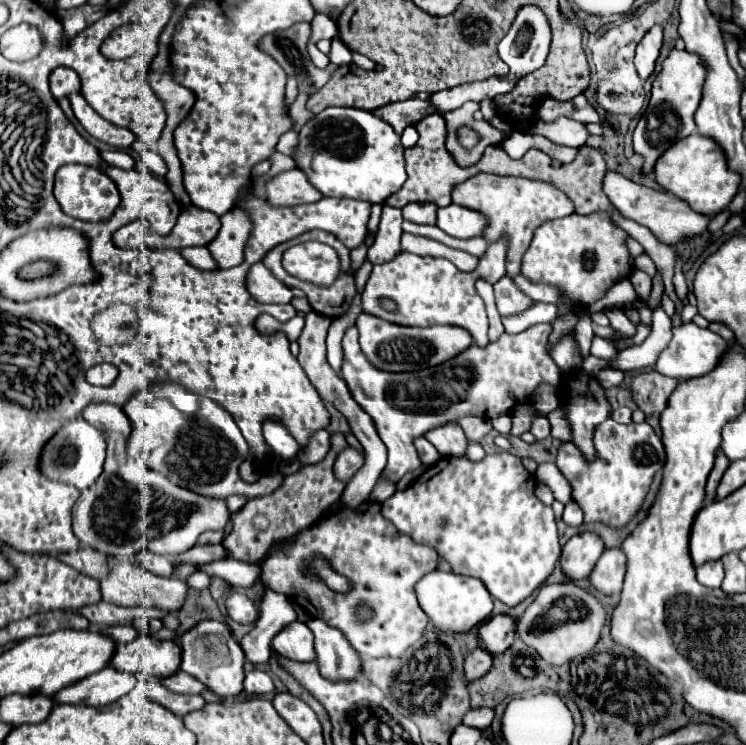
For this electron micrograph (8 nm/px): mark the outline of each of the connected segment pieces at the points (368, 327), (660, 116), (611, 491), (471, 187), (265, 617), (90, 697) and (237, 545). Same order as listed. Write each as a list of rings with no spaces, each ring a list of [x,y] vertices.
[[[360,313],[356,319],[356,327],[360,331],[360,349],[368,357],[368,361],[382,371],[416,371],[422,367],[434,367],[458,353],[466,351],[472,345],[472,337],[466,329],[454,325],[432,325],[432,327],[404,327],[370,313]]]
[[[674,49],[662,63],[662,71],[652,85],[650,105],[634,129],[634,153],[644,157],[644,167],[642,167],[644,175],[654,171],[658,157],[668,147],[672,147],[676,141],[680,141],[696,131],[694,113],[702,99],[704,77],[706,77],[706,69],[704,69],[702,61],[698,61],[698,55],[694,55],[694,53]]]
[[[606,419],[594,431],[594,461],[586,461],[582,451],[572,443],[562,443],[558,447],[556,467],[566,477],[572,487],[572,499],[584,511],[584,521],[604,521],[612,527],[624,527],[640,509],[652,477],[664,467],[664,447],[660,437],[648,423],[622,425],[614,419]]]
[[[478,173],[464,183],[456,185],[452,189],[452,203],[458,203],[462,207],[476,209],[488,217],[488,229],[486,229],[486,241],[498,241],[502,233],[510,237],[510,249],[508,249],[508,261],[506,271],[510,277],[516,277],[520,273],[522,257],[526,249],[530,247],[534,229],[542,225],[544,221],[552,221],[558,217],[568,217],[574,213],[572,201],[552,183],[538,181],[538,179],[520,179],[520,177],[500,177],[500,175],[488,175]]]
[[[264,587],[264,598],[261,605],[260,617],[254,629],[242,637],[240,645],[246,653],[246,659],[254,665],[266,663],[270,659],[270,643],[282,627],[296,619],[296,609],[292,601],[272,589]]]
[[[106,667],[94,675],[88,675],[54,695],[58,703],[72,705],[92,705],[100,707],[106,703],[114,703],[134,689],[134,675],[116,671],[114,667]]]
[[[332,433],[332,447],[324,461],[316,465],[304,465],[298,473],[286,475],[282,485],[272,495],[254,497],[238,513],[234,513],[232,515],[234,529],[222,543],[226,547],[228,559],[244,563],[260,563],[266,559],[272,545],[298,535],[302,529],[316,523],[322,517],[322,513],[334,507],[342,499],[342,491],[346,485],[334,475],[334,461],[344,447],[348,447],[344,435]]]

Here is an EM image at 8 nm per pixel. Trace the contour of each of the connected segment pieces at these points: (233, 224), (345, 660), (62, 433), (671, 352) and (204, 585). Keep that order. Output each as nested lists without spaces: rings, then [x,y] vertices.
[[[236,207],[228,211],[220,221],[222,229],[218,237],[208,245],[208,249],[218,265],[240,265],[244,261],[244,247],[252,233],[252,219],[244,209]]]
[[[308,619],[306,625],[316,637],[316,663],[320,673],[330,681],[358,679],[362,661],[358,651],[346,641],[346,635],[340,629],[326,625],[322,619]]]
[[[76,417],[66,421],[66,425],[62,425],[62,429],[58,429],[58,433],[50,441],[46,441],[46,445],[42,447],[42,461],[38,461],[38,465],[42,465],[42,473],[46,473],[46,477],[50,477],[52,481],[68,481],[70,485],[84,491],[102,473],[104,459],[106,441],[102,437],[102,431],[94,429],[82,417]]]
[[[694,323],[688,325],[680,325],[672,329],[674,337],[668,343],[668,347],[660,353],[660,359],[656,361],[656,371],[660,371],[666,377],[674,377],[674,379],[694,379],[694,377],[702,377],[706,373],[710,373],[714,369],[714,365],[718,365],[720,357],[724,355],[724,351],[728,349],[728,343],[716,335],[710,329],[700,329]]]
[[[196,571],[194,575],[190,575],[188,579],[188,585],[196,591],[202,591],[202,589],[208,589],[210,587],[210,575],[204,573],[204,571]]]

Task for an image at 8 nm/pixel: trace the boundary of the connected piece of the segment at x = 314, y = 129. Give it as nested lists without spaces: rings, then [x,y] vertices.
[[[328,107],[302,127],[298,139],[298,169],[302,169],[314,187],[326,197],[384,203],[406,181],[400,135],[396,135],[386,121],[378,119],[370,111]]]

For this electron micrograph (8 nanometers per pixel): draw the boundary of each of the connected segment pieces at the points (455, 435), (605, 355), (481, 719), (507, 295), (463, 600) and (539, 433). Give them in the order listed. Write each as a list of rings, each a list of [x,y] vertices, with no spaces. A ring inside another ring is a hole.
[[[448,423],[438,429],[432,429],[424,437],[438,449],[442,457],[460,457],[464,455],[466,445],[468,445],[468,439],[462,427],[456,423]]]
[[[594,336],[591,343],[590,354],[601,359],[612,360],[618,355],[618,350],[606,339]]]
[[[470,709],[462,723],[476,729],[486,729],[490,727],[492,719],[494,719],[494,709]]]
[[[510,277],[500,279],[494,285],[494,293],[496,293],[496,305],[502,317],[510,317],[510,315],[518,315],[522,311],[526,311],[528,307],[532,307],[532,299],[526,297]]]
[[[432,571],[416,583],[414,591],[416,591],[416,597],[418,597],[422,611],[428,615],[428,619],[440,631],[468,633],[472,627],[486,621],[492,613],[492,597],[486,591],[484,583],[474,579],[474,577],[464,577],[464,575],[456,575],[456,573],[444,573],[444,571]]]
[[[538,413],[538,417],[534,417],[534,425],[532,425],[530,433],[532,433],[538,441],[550,437],[550,421],[548,421],[548,417],[544,417],[544,415]]]

